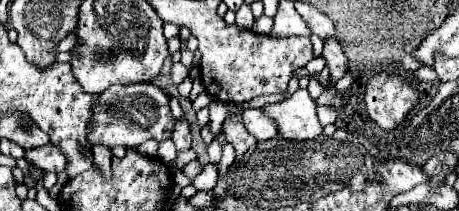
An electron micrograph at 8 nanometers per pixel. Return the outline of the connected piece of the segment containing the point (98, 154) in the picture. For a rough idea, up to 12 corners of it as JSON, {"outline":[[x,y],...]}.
{"outline":[[93,146],[93,166],[111,180],[111,150]]}

